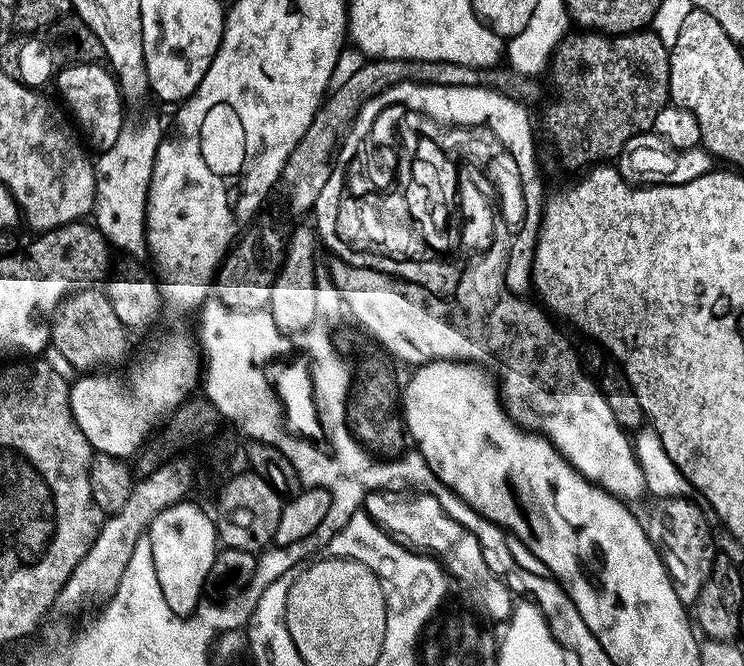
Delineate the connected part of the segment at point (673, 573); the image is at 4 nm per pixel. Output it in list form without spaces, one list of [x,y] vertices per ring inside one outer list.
[[[683,496],[661,499],[652,517],[646,520],[650,542],[658,550],[678,598],[685,602],[696,601],[710,574],[712,563],[718,559],[716,544],[712,541],[712,528],[704,517],[705,509],[699,503],[692,502]]]

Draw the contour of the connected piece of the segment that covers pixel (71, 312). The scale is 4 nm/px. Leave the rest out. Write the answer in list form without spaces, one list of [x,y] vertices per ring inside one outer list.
[[[89,286],[71,292],[52,315],[51,347],[56,348],[76,368],[77,373],[92,374],[97,370],[108,370],[111,364],[120,364],[128,356],[130,333],[118,322],[114,306],[110,306],[107,291]]]

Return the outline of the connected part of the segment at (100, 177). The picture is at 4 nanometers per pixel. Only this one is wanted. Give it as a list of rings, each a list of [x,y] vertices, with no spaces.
[[[150,116],[140,126],[125,123],[110,150],[99,153],[93,163],[95,170],[95,206],[92,218],[109,243],[126,251],[129,257],[143,259],[147,255],[145,210],[148,205],[149,182],[154,158],[164,137],[159,120]]]

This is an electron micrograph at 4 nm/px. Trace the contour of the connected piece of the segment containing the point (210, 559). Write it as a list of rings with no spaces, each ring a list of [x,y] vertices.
[[[181,502],[162,510],[158,518],[148,527],[146,538],[150,542],[150,550],[154,550],[154,574],[158,574],[158,586],[162,586],[162,598],[166,598],[166,606],[179,616],[189,616],[202,603],[200,591],[208,584],[210,566],[214,566],[214,558],[218,551],[216,535],[217,521],[212,520],[193,502]]]

